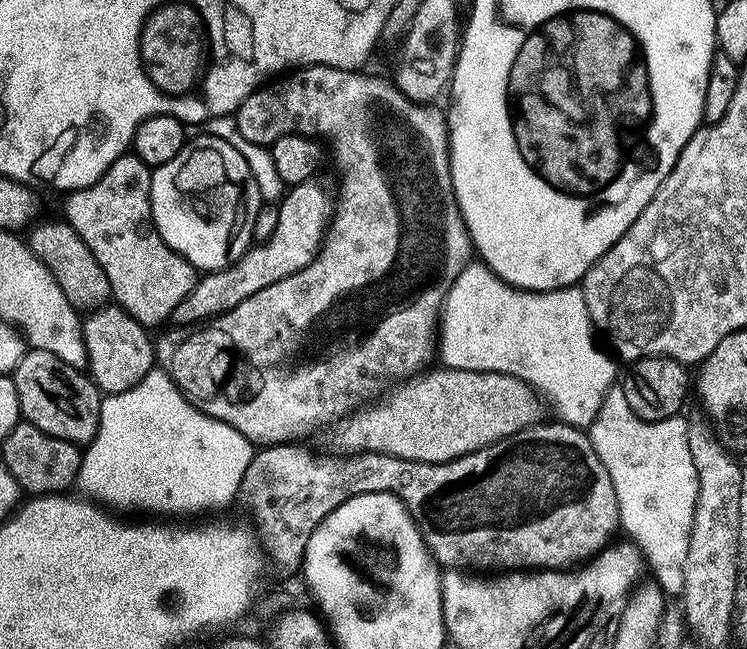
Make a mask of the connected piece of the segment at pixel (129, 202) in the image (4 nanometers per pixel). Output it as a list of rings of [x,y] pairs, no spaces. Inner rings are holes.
[[[135,154],[119,156],[97,180],[88,188],[82,188],[71,193],[72,196],[64,204],[64,212],[79,234],[82,242],[90,246],[94,258],[98,258],[98,266],[106,270],[106,278],[110,280],[110,290],[118,293],[118,304],[142,325],[160,324],[171,317],[172,312],[190,294],[198,276],[191,264],[183,256],[176,255],[165,244],[156,225],[152,223],[152,203],[148,191],[152,185],[153,169],[145,164]]]

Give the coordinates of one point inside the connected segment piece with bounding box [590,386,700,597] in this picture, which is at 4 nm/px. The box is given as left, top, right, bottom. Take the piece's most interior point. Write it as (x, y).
(650, 466)

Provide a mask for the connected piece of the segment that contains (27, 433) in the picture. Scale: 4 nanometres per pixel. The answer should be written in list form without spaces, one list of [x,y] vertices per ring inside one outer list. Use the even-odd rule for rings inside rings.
[[[21,419],[19,424],[10,430],[10,434],[2,442],[2,458],[10,470],[10,474],[20,483],[21,489],[28,494],[64,494],[68,487],[77,483],[80,474],[82,452],[77,445],[62,438],[54,438],[29,420]]]

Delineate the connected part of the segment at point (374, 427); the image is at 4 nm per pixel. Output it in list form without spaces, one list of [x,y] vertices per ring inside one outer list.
[[[461,368],[439,371],[405,379],[381,404],[372,404],[357,416],[349,415],[339,425],[341,449],[385,452],[441,464],[493,444],[537,419],[537,393],[517,376]]]

